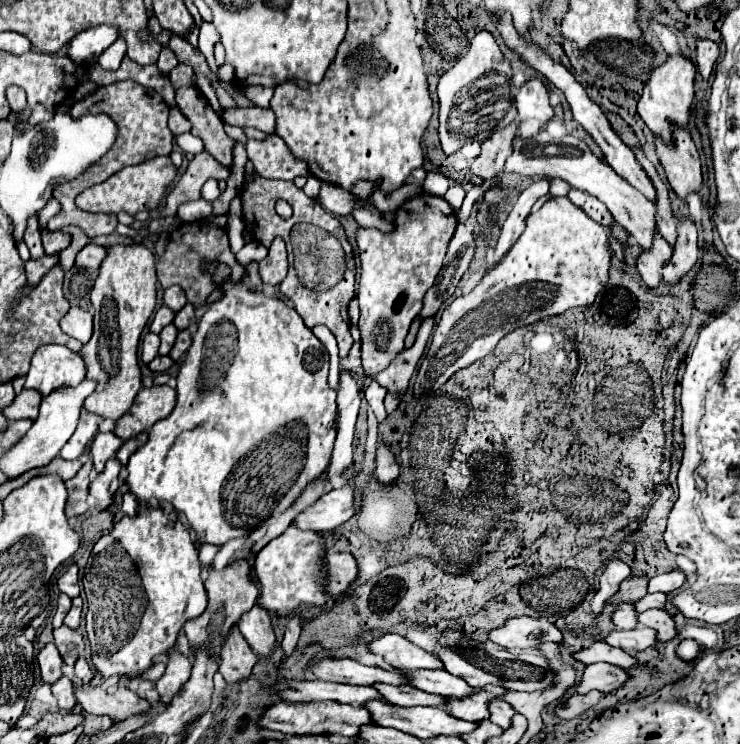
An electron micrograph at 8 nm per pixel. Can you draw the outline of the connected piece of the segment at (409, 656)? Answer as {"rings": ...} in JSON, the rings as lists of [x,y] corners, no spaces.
{"rings":[[[385,634],[369,642],[369,648],[373,654],[381,656],[387,664],[399,670],[415,672],[415,670],[445,670],[441,660],[433,656],[431,652],[425,652],[423,648],[415,646],[413,642],[405,640],[399,634]]]}

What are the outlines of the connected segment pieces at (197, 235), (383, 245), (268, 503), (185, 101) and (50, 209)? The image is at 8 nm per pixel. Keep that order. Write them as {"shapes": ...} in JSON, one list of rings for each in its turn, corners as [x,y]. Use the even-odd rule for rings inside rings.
{"shapes":[[[[193,222],[193,224],[183,224],[179,226],[171,236],[169,236],[169,248],[167,252],[157,260],[157,278],[161,282],[163,288],[169,288],[173,284],[179,284],[181,288],[185,288],[187,292],[187,300],[195,306],[207,306],[207,298],[209,294],[217,288],[213,274],[205,272],[207,264],[225,264],[231,270],[229,280],[237,282],[245,276],[245,268],[241,268],[235,262],[235,256],[229,248],[229,236],[223,228],[203,228],[201,230],[201,222]]],[[[421,194],[397,210],[395,232],[383,234],[375,228],[359,228],[357,244],[361,274],[357,280],[357,300],[361,308],[361,352],[363,370],[369,378],[385,370],[391,360],[405,350],[405,336],[413,318],[421,312],[423,296],[433,286],[445,258],[445,248],[457,228],[455,210],[437,196]]],[[[247,284],[219,286],[225,294],[203,314],[187,362],[177,374],[177,406],[167,418],[153,424],[149,442],[129,458],[127,478],[123,480],[139,504],[149,506],[153,498],[173,504],[189,528],[203,534],[199,542],[215,546],[233,538],[247,538],[271,516],[283,514],[313,480],[325,474],[337,412],[337,394],[327,384],[329,354],[295,308],[287,308],[283,300],[257,294]],[[221,322],[229,324],[219,330],[219,340],[209,340],[209,334],[217,326],[221,328]]],[[[181,88],[177,94],[177,108],[191,120],[193,136],[199,136],[205,144],[205,150],[215,156],[221,164],[231,166],[231,148],[235,140],[231,140],[225,130],[221,118],[209,106],[207,98],[197,88]]],[[[49,200],[47,206],[39,212],[39,230],[47,228],[47,222],[49,222],[55,214],[59,214],[59,210],[61,210],[61,204],[59,204],[57,200]]]]}

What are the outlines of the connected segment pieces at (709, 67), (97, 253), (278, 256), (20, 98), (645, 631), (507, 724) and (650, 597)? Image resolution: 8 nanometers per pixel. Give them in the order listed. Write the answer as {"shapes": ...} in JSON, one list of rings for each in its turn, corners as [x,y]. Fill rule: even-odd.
{"shapes":[[[[699,40],[697,42],[697,68],[705,80],[713,74],[719,54],[721,54],[721,50],[719,50],[717,42],[713,42],[713,40]]],[[[87,244],[75,260],[75,268],[77,270],[97,270],[101,260],[105,258],[105,248],[97,246],[97,244]]],[[[275,238],[265,260],[259,262],[259,274],[265,284],[279,286],[287,276],[287,250],[281,238]]],[[[9,86],[9,88],[7,88],[7,100],[9,100],[9,104],[11,104],[13,114],[15,114],[17,118],[21,118],[23,108],[27,106],[27,102],[25,102],[25,90],[19,88],[19,86]]],[[[635,628],[635,630],[615,630],[611,632],[605,642],[613,648],[621,648],[627,654],[637,654],[641,650],[653,648],[659,640],[657,640],[657,632],[653,632],[651,628]]],[[[493,700],[491,704],[489,704],[489,710],[491,710],[491,722],[493,724],[497,724],[497,726],[501,726],[501,728],[511,728],[511,720],[513,720],[513,716],[517,714],[515,710],[513,710],[513,706],[509,706],[505,700]]],[[[647,594],[647,596],[645,596],[645,598],[641,598],[639,602],[635,602],[635,608],[637,608],[639,612],[651,610],[651,608],[665,610],[667,600],[669,600],[669,596],[667,596],[667,594]]]]}

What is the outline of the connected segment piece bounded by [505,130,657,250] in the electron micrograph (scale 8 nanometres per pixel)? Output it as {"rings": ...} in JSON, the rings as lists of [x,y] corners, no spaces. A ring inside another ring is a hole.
{"rings":[[[541,130],[539,134],[529,136],[529,138],[515,136],[513,154],[507,158],[505,172],[521,174],[521,176],[563,178],[573,188],[579,188],[579,190],[585,190],[597,196],[607,206],[607,210],[613,214],[613,218],[633,234],[633,238],[643,250],[649,250],[653,246],[653,238],[657,234],[655,204],[649,202],[645,196],[641,196],[641,192],[629,186],[621,176],[617,176],[617,172],[613,172],[613,168],[609,168],[605,160],[599,160],[583,140],[569,136],[569,134],[561,138],[553,138],[547,130]]]}

